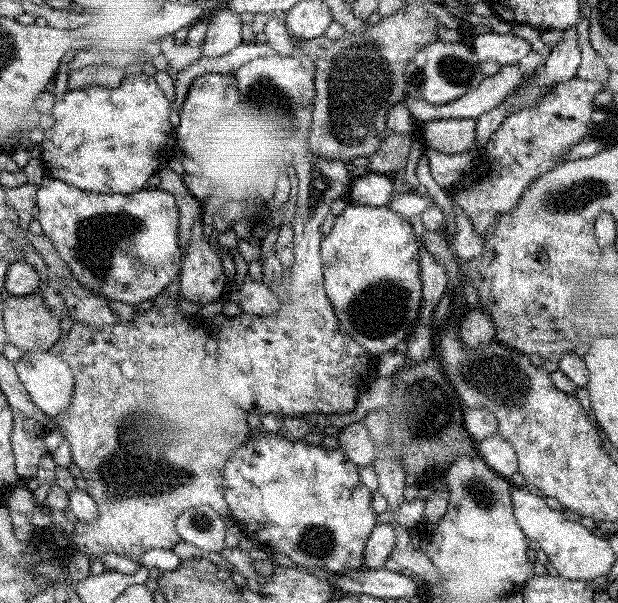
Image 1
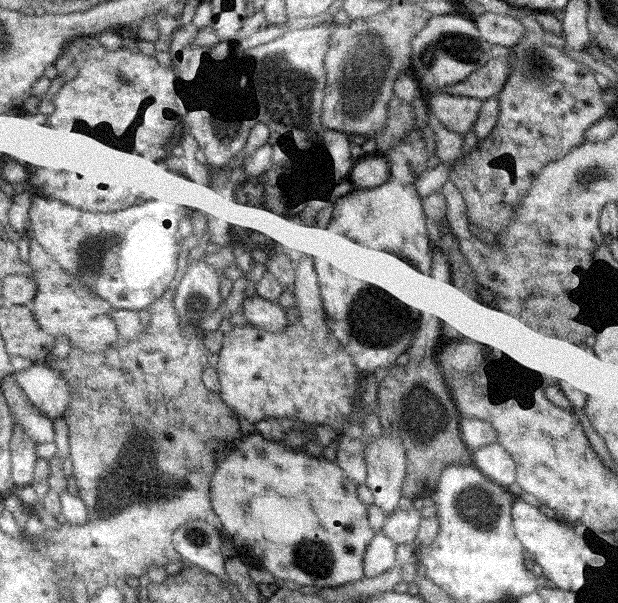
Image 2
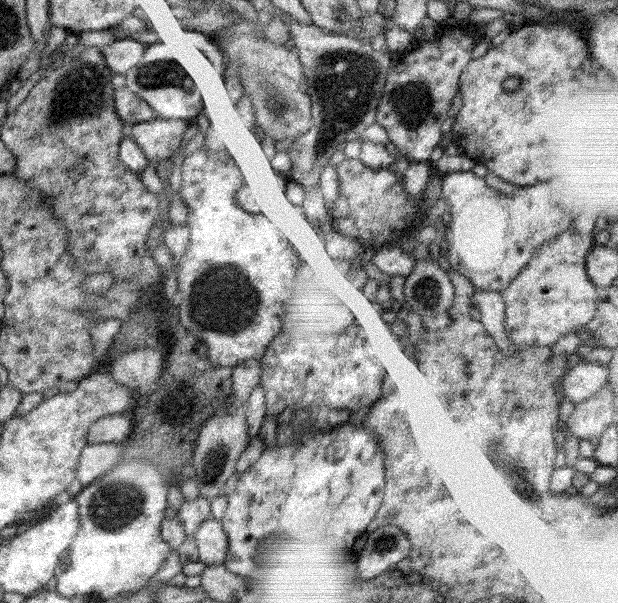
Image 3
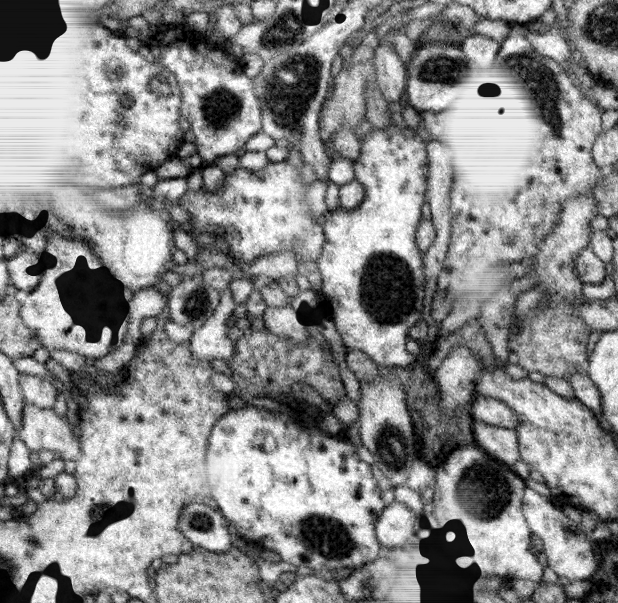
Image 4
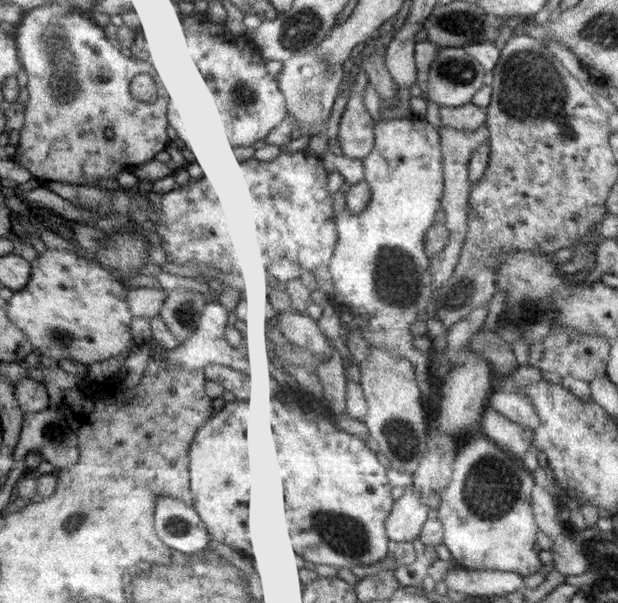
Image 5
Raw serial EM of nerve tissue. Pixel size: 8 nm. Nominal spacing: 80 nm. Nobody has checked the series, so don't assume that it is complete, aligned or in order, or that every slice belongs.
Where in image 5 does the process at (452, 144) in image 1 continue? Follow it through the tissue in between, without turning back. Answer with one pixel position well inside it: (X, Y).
(470, 117)

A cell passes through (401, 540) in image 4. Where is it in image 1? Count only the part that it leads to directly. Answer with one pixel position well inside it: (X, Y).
(383, 540)

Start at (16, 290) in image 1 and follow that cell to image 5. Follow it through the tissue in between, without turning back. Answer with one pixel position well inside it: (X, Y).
(14, 270)

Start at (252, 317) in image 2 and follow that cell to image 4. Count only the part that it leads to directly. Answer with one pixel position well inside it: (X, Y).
(285, 322)

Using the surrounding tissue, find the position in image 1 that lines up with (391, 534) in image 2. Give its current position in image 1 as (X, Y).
(397, 516)

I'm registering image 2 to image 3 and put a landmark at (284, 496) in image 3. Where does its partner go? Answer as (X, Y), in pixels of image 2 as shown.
(310, 500)

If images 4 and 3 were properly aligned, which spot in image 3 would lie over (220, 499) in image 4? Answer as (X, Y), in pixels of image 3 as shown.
(370, 518)

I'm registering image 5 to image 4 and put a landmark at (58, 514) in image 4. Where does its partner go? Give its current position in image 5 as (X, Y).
(35, 520)

